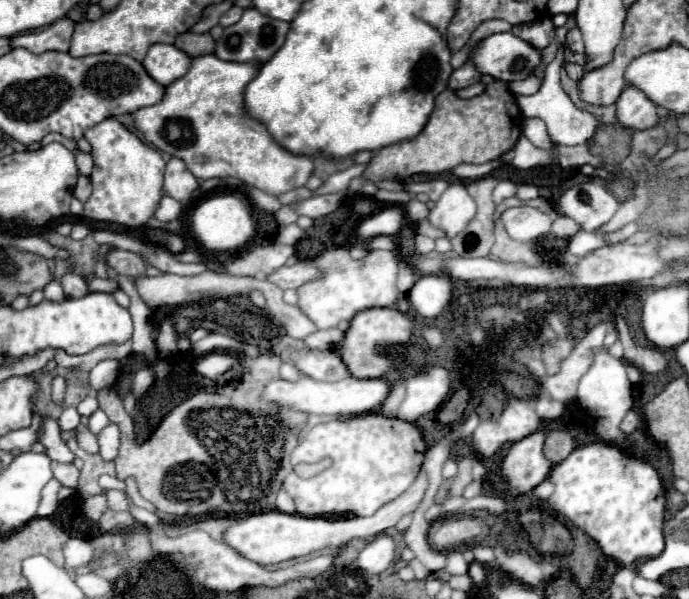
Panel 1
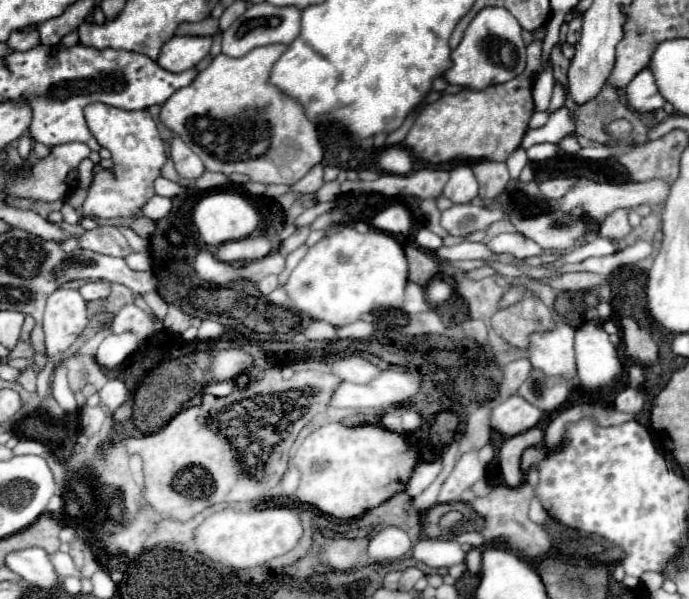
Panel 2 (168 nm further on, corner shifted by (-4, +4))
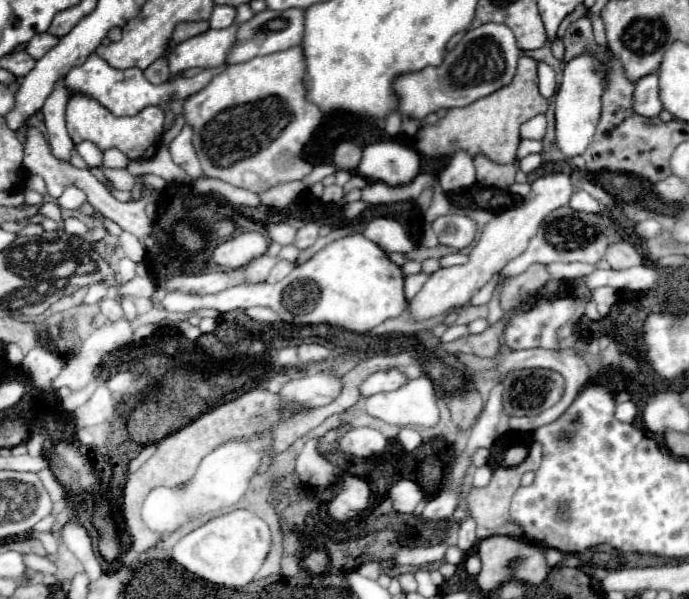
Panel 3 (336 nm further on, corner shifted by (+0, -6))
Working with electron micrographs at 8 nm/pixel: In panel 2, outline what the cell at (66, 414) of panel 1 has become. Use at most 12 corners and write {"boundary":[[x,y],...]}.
{"boundary":[[60,364],[54,378],[54,400],[66,414],[78,410],[74,392]]}

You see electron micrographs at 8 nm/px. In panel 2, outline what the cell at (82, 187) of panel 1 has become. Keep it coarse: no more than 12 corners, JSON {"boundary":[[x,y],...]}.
{"boundary":[[82,160],[78,166],[80,188],[86,190],[92,182],[94,162]]}

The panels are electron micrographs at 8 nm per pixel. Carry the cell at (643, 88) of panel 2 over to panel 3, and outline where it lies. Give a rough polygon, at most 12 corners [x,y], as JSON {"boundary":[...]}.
{"boundary":[[658,74],[636,82],[634,110],[640,116],[658,116]]}

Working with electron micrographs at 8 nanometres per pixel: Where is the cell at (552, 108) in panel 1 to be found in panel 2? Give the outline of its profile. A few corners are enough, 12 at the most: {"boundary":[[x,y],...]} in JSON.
{"boundary":[[560,106],[548,122],[526,134],[522,148],[560,142],[576,128],[576,116]]}

